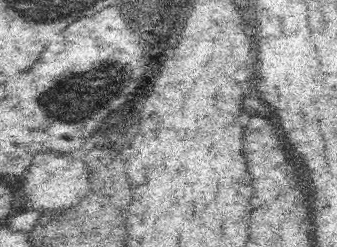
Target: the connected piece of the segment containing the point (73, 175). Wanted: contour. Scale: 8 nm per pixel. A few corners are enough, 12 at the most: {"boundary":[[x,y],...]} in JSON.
{"boundary":[[41,150],[21,192],[25,209],[76,206],[91,170],[76,155]]}

